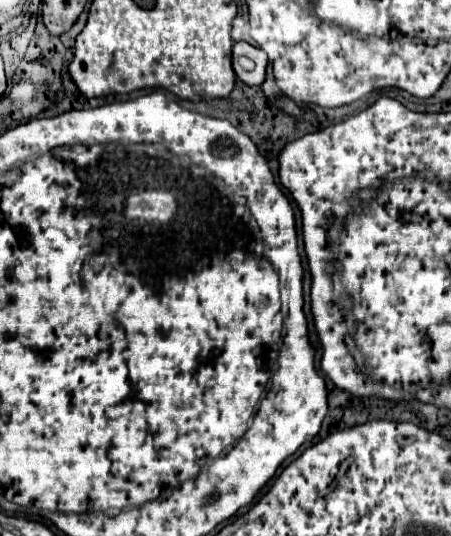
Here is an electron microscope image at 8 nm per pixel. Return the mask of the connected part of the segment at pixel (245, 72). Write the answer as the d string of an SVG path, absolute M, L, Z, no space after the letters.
M235 42L233 46L233 70L239 80L249 86L257 86L265 80L267 58L265 52L247 42Z

